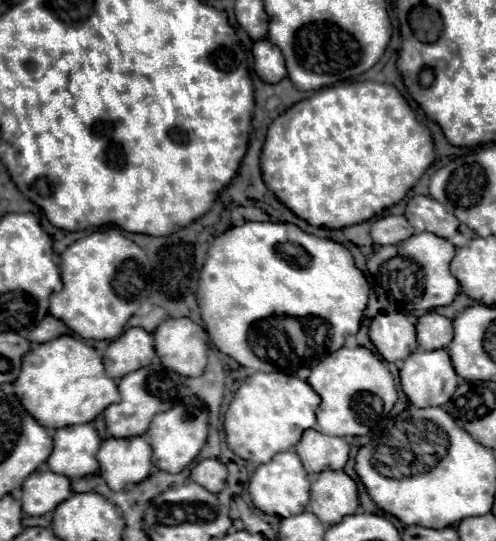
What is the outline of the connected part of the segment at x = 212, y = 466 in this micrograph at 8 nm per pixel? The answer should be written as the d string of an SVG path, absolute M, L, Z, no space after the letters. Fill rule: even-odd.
M206 458L206 460L200 460L194 468L192 468L192 474L190 474L190 480L208 488L208 492L212 494L220 494L226 486L226 478L228 478L228 470L226 466L216 460L216 458Z

